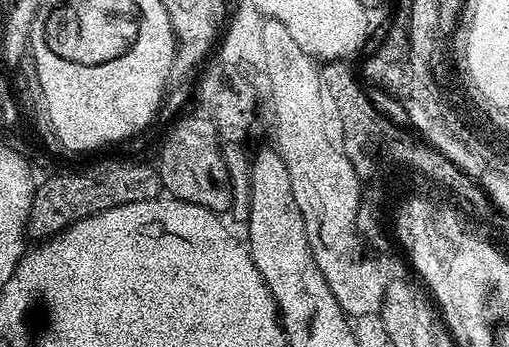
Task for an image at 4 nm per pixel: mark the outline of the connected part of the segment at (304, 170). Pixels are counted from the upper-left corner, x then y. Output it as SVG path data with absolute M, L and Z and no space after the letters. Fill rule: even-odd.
M266 18L262 29L265 50L263 70L265 69L265 75L269 78L269 99L273 102L273 135L277 138L275 149L287 165L287 173L291 177L291 193L295 193L295 205L299 205L299 213L303 213L307 241L311 245L315 265L319 265L319 273L323 273L327 285L331 285L331 293L335 293L335 301L339 301L346 315L354 320L361 319L364 315L376 316L381 310L385 291L391 282L391 259L361 259L359 255L359 245L353 235L353 217L355 205L361 205L363 202L363 182L356 175L344 151L340 117L333 108L331 93L324 83L322 68L306 51L299 49L295 37L291 37L287 27L279 21Z

